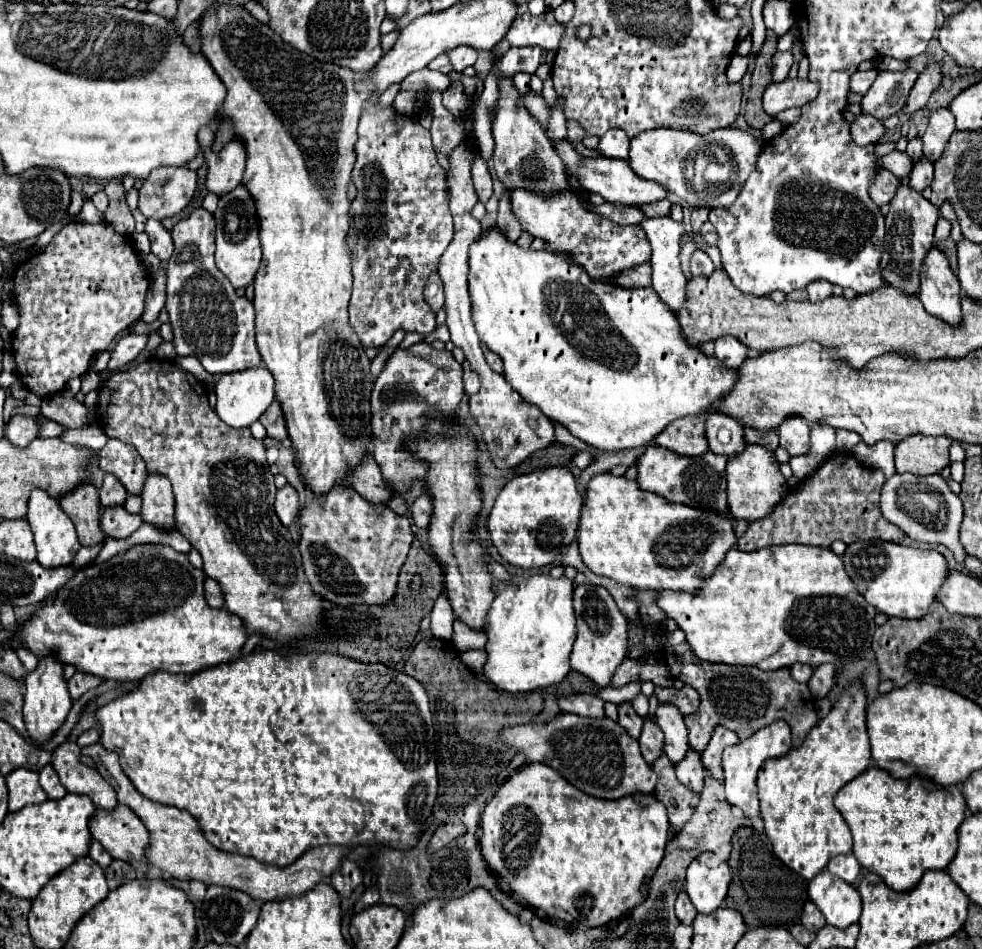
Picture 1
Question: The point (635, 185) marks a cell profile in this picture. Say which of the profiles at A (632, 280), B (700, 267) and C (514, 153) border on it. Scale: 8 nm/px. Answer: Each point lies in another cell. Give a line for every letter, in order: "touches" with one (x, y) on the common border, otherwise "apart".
A: apart
B: apart
C: touches (558, 155)

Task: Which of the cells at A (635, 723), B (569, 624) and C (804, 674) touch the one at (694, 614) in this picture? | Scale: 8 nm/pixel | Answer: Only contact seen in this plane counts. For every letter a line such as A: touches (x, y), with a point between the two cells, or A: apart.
A: apart
B: apart
C: touches (803, 663)

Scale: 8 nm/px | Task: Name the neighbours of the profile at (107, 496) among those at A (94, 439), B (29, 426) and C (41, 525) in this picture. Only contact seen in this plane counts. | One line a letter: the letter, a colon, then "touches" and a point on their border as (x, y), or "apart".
A: apart
B: apart
C: apart

